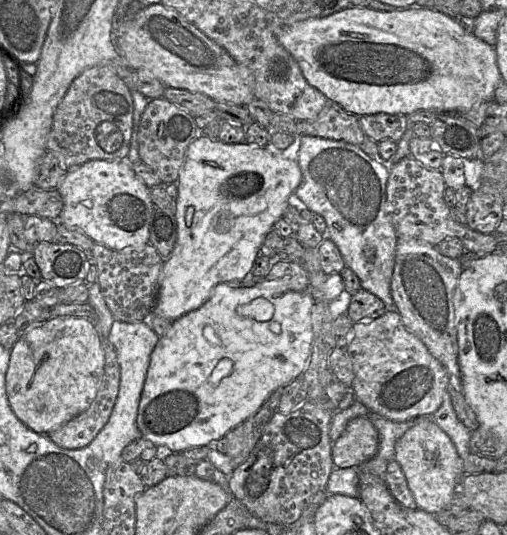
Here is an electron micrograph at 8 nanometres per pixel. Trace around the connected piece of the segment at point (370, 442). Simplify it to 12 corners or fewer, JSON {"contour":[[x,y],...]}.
{"contour":[[363,416],[353,418],[333,443],[336,468],[372,459],[379,434]]}

